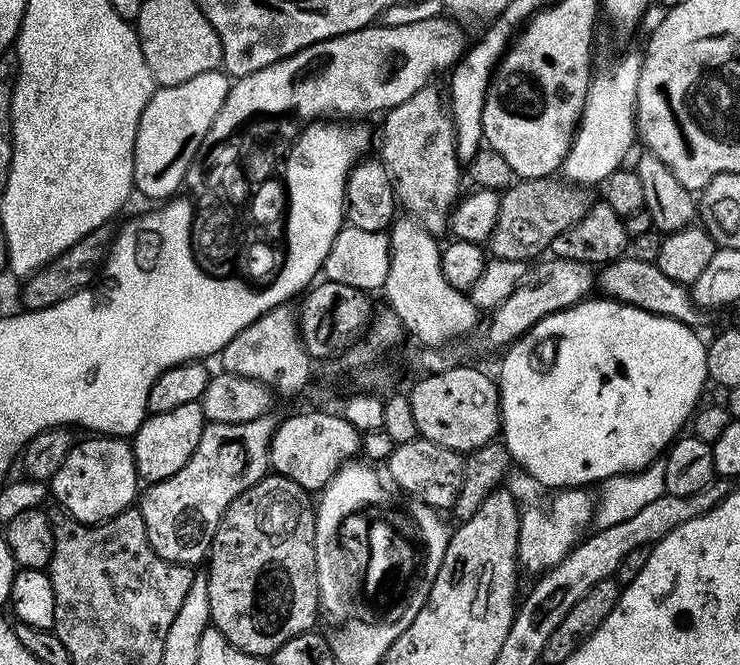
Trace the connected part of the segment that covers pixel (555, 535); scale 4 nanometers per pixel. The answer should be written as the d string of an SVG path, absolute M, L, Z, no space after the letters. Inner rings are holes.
M570 488L560 490L555 493L556 496L549 504L536 504L533 508L525 507L520 514L520 537L518 538L518 564L521 569L524 568L528 572L536 572L535 574L543 574L549 568L555 566L558 562L562 562L562 558L566 558L566 554L574 545L585 535L584 527L590 524L594 516L594 496L591 491L584 488Z

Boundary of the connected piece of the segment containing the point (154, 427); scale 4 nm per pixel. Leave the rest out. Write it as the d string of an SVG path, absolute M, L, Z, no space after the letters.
M186 402L186 406L166 410L166 414L148 414L130 440L137 477L144 482L155 482L178 474L178 470L190 462L190 454L194 454L198 438L202 438L205 423L199 402Z

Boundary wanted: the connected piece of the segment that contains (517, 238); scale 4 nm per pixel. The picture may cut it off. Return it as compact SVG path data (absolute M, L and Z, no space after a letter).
M560 178L517 179L511 186L503 189L500 197L498 222L490 241L491 255L498 259L535 261L551 249L555 236L574 226L574 222L578 222L578 218L582 218L582 214L586 214L592 207L594 200L593 197L588 197L588 192L587 187L577 186Z

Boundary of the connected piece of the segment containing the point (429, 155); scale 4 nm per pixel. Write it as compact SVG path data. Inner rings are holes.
M430 82L422 90L410 94L410 98L406 98L406 102L402 102L398 106L387 109L387 111L383 113L382 119L384 119L384 129L380 132L380 153L378 153L378 156L384 167L387 168L388 173L392 176L396 185L396 194L403 211L405 208L405 210L408 211L405 213L407 213L411 219L417 220L432 236L437 238L443 237L443 232L447 233L449 231L452 209L456 207L458 197L461 195L460 176L462 180L462 161L456 157L456 131L454 130L454 122L452 121L452 105L449 104L447 95L445 95L441 89L439 92L439 90L435 88L435 83Z

